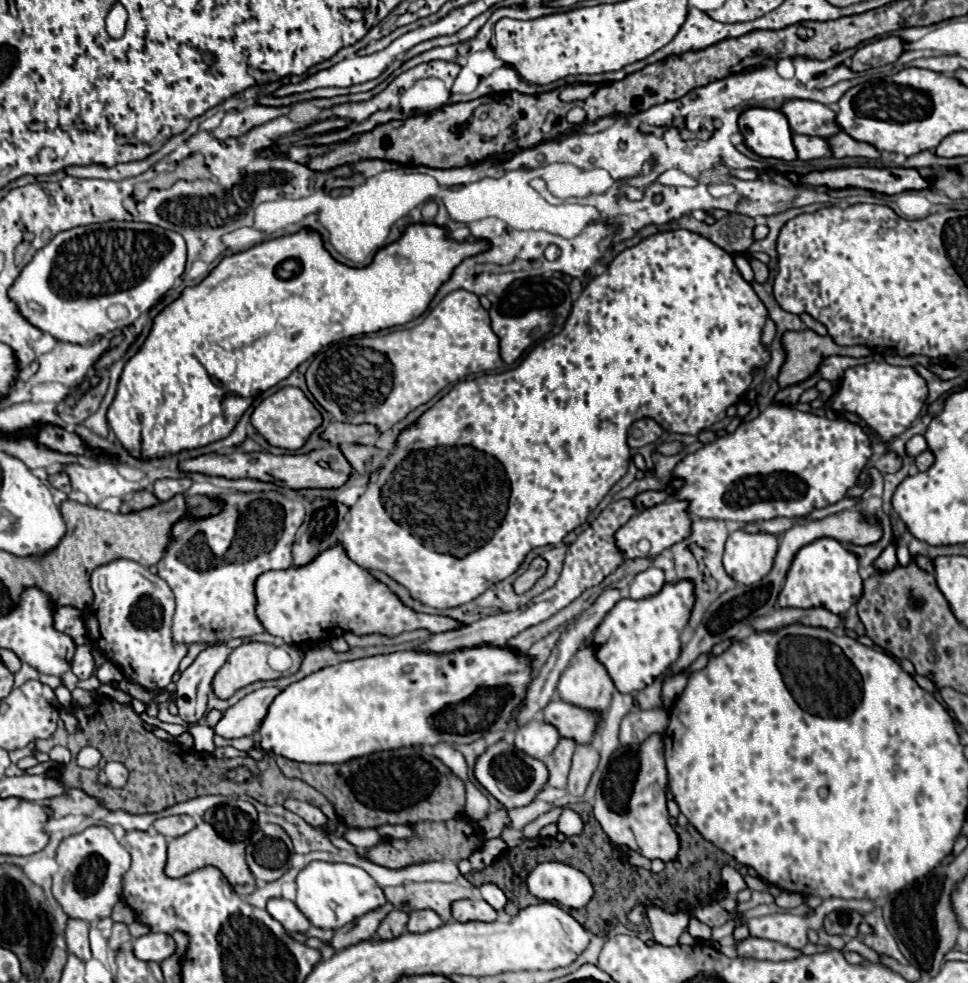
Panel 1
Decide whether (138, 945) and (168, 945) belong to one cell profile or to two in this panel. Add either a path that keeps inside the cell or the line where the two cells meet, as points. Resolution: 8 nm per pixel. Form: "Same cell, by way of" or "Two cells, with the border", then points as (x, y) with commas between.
Same cell, by way of (161, 953)

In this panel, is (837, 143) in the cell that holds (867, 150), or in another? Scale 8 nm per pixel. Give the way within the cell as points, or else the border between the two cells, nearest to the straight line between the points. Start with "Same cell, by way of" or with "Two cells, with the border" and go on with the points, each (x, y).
Same cell, by way of (848, 141)

